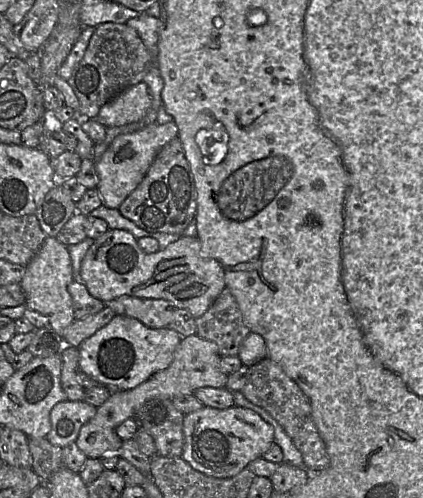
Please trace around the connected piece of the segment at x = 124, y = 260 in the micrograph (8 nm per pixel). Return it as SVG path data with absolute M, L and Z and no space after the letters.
M109 229L94 240L83 258L79 278L88 292L104 303L124 295L165 299L177 309L188 310L194 318L201 317L226 288L223 266L202 254L198 237L181 235L165 249L146 254L137 239L121 229Z

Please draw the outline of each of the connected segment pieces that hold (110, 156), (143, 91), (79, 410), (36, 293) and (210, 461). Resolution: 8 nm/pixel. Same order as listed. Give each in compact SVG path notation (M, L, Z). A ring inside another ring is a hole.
M174 121L166 124L155 122L139 131L118 135L99 160L94 162L98 175L97 190L102 198L102 205L118 209L126 197L143 180L160 150L177 136L178 127Z
M140 82L127 87L104 104L96 119L106 127L136 122L144 117L151 102L149 87Z
M84 401L57 403L50 412L51 430L46 439L61 448L75 442L80 429L95 416L96 410L96 407Z
M47 237L33 259L27 264L20 282L27 308L37 311L49 320L50 327L61 337L75 320L74 307L68 286L75 280L67 246L55 237Z
M204 405L184 416L183 434L183 460L207 476L231 478L271 448L275 432L272 425L248 408L234 405L227 409L216 409Z

